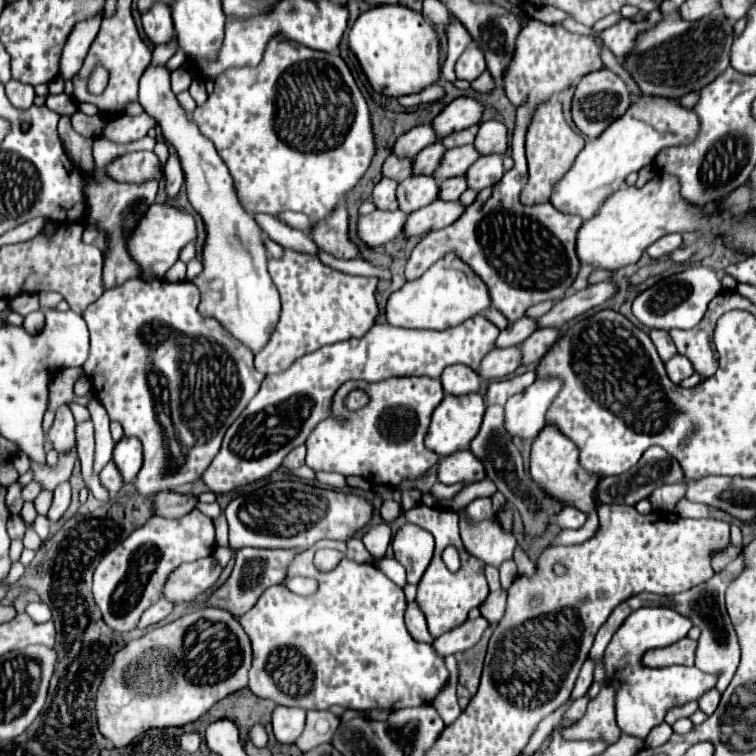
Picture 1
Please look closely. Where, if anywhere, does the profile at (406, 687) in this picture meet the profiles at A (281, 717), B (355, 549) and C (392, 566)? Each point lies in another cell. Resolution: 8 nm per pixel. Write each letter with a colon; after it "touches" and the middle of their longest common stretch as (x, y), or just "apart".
A: touches (292, 706)
B: touches (358, 561)
C: touches (387, 576)

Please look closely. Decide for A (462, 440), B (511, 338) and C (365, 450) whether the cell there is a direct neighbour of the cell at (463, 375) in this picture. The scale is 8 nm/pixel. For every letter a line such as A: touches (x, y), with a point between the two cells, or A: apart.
A: touches (463, 394)
B: apart
C: touches (442, 386)

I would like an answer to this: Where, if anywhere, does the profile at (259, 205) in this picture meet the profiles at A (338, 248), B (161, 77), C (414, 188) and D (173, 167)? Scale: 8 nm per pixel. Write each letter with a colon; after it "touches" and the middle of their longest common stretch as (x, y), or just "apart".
A: touches (330, 213)
B: touches (223, 163)
C: apart
D: apart

